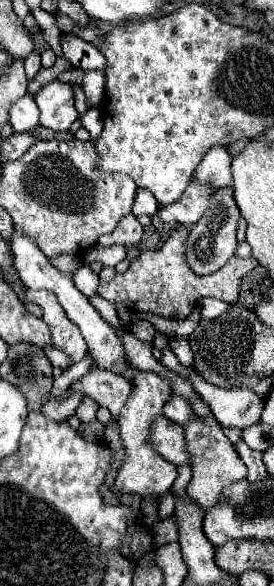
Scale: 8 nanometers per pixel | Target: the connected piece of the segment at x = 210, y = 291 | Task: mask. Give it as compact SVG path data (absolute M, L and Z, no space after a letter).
M188 229L174 231L158 251L142 253L130 263L130 269L126 273L116 275L108 283L102 283L98 287L98 295L112 303L122 303L130 311L158 313L160 317L166 317L166 319L186 319L190 311L196 307L196 301L200 297L216 297L230 305L236 303L240 281L248 271L252 271L258 265L256 259L232 257L230 263L222 267L222 271L216 271L214 275L196 275L186 265L186 259L184 259L186 239L188 239Z

